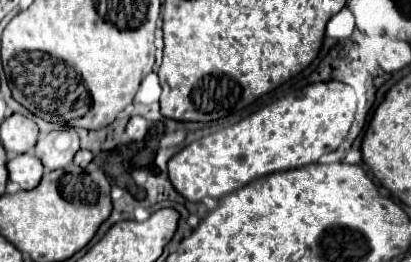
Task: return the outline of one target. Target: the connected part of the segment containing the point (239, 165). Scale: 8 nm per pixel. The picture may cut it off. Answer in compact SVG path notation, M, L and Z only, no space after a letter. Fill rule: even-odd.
M336 80L310 84L234 126L188 144L168 162L170 180L186 200L202 202L212 210L220 196L246 186L254 178L314 164L322 154L336 150L354 122L356 104L356 94L348 84Z

